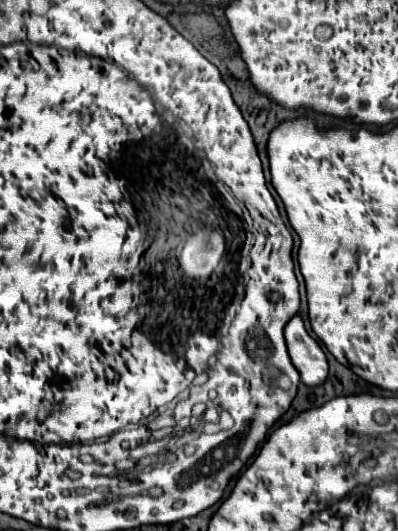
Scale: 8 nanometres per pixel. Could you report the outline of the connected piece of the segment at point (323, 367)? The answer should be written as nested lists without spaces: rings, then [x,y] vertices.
[[[294,316],[284,328],[288,354],[292,364],[300,372],[300,380],[306,386],[320,386],[328,376],[326,354],[320,350],[318,342],[306,332],[300,316]]]

